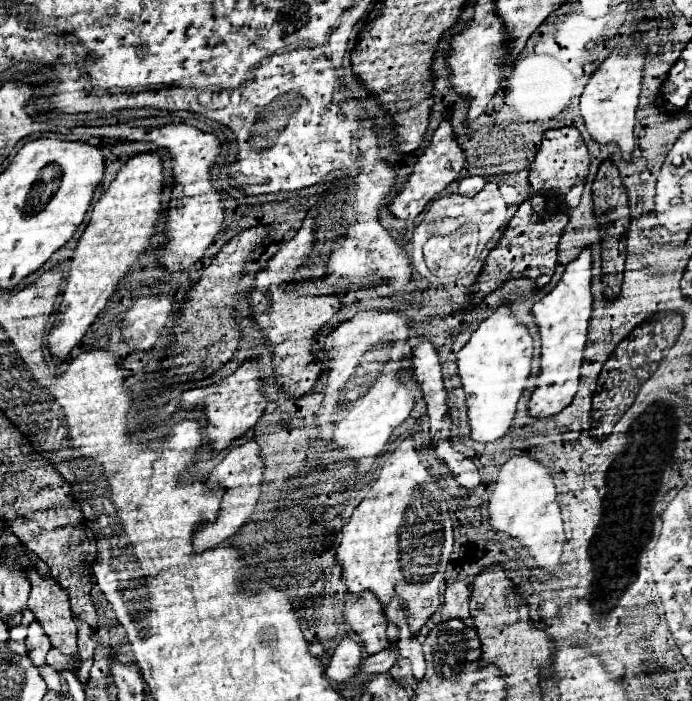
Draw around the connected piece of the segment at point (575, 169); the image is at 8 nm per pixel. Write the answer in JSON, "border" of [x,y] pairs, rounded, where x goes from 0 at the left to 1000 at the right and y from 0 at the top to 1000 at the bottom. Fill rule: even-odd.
{"border":[[[812,181],[812,184],[795,184],[789,187],[783,207],[775,218],[775,227],[766,238],[766,250],[763,258],[769,264],[769,270],[780,278],[789,278],[795,284],[806,284],[815,281],[821,275],[824,267],[841,261],[850,250],[850,213],[835,190],[832,181]]]}

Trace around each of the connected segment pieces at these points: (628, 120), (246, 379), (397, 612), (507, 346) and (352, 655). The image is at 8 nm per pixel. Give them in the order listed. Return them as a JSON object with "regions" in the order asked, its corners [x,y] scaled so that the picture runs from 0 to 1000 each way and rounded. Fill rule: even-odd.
{"regions":[[[[913,64],[910,70],[887,70],[882,81],[867,93],[867,98],[855,107],[853,118],[847,121],[841,138],[838,138],[838,161],[844,170],[844,178],[853,190],[853,195],[867,204],[890,204],[896,213],[896,221],[902,230],[913,227],[916,215],[916,161],[922,150],[922,136],[928,127],[928,98],[931,98],[931,81],[934,76]]],[[[355,515],[344,529],[324,538],[321,544],[303,549],[303,552],[283,552],[275,558],[266,558],[260,566],[260,586],[280,586],[286,581],[295,583],[298,592],[298,626],[306,635],[309,643],[324,643],[332,638],[335,629],[355,621],[361,609],[376,598],[384,566],[376,552],[376,524],[370,515]]],[[[566,854],[564,863],[558,866],[558,886],[569,889],[578,894],[578,909],[590,909],[590,889],[587,889],[587,874],[581,872],[581,863],[575,854]]],[[[737,432],[720,438],[682,475],[679,486],[662,501],[659,521],[673,563],[679,623],[685,629],[717,629],[728,623],[746,592],[746,575],[766,538],[769,481],[737,447]]],[[[494,912],[483,926],[477,949],[471,954],[471,966],[486,974],[497,974],[514,963],[523,946],[523,923],[509,912]]]]}

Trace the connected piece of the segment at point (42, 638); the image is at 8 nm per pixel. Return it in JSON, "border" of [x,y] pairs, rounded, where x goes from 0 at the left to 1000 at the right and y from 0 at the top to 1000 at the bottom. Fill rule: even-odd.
{"border":[[[55,886],[43,889],[40,909],[38,909],[38,932],[46,940],[52,951],[66,949],[66,932],[72,929],[72,912],[66,912],[66,903],[61,900],[61,892]]]}

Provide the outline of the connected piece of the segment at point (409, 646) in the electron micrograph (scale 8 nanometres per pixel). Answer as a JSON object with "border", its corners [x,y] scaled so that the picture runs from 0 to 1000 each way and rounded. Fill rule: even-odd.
{"border":[[[578,912],[575,914],[578,934],[595,946],[595,960],[601,969],[613,966],[613,934],[610,934],[610,920],[604,912]]]}

